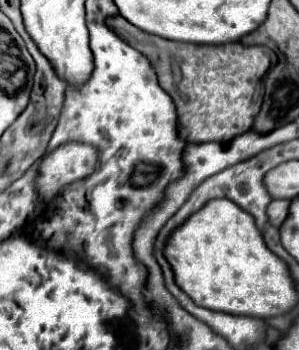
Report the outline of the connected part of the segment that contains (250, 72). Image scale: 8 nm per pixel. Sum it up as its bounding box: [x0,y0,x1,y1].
[108,16,277,142]

